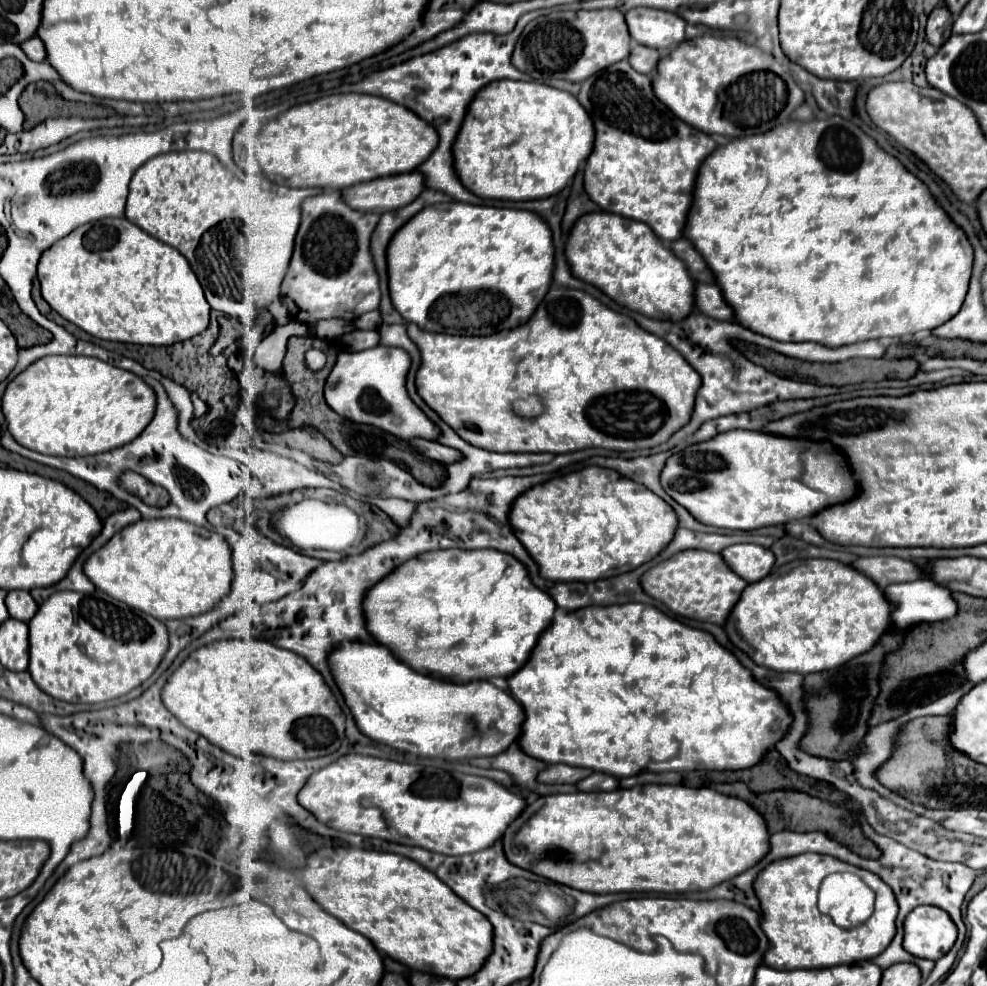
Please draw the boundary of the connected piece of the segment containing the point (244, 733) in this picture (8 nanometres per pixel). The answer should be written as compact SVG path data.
M247 639L215 641L211 645L193 651L185 663L169 677L163 687L165 707L191 731L203 735L209 743L221 747L223 751L239 753L259 753L265 757L275 757L281 761L289 759L317 759L335 753L345 739L345 715L335 703L335 697L321 673L313 671L301 655L275 647L273 643Z

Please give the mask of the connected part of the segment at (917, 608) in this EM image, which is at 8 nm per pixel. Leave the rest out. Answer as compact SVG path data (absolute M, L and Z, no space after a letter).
M929 579L893 583L885 589L885 595L891 603L897 603L893 611L893 625L901 629L915 623L945 621L957 615L957 601L951 591Z

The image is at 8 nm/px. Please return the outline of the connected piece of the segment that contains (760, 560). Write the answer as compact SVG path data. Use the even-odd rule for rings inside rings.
M731 545L721 551L725 563L747 583L757 583L771 573L775 555L761 545Z

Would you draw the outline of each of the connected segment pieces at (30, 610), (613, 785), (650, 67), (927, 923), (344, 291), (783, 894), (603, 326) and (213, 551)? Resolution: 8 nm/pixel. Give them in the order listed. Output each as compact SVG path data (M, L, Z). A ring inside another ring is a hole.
M9 591L5 603L7 603L9 615L25 623L29 623L29 619L33 619L33 615L37 613L37 603L29 595L29 591Z
M593 773L577 783L581 791L615 791L619 789L619 779L605 773Z
M633 43L631 47L631 53L629 53L629 63L635 71L641 71L645 75L653 73L657 63L661 59L661 53L657 49L651 49L651 47L645 47L645 45L639 45L639 43Z
M921 905L905 917L903 947L915 957L937 961L953 947L955 939L957 927L939 907Z
M325 191L303 201L303 219L281 295L291 305L291 315L305 323L309 333L321 319L343 317L351 321L379 309L379 275L371 255L371 235L377 223L377 213L349 207L341 191Z
M803 853L771 863L759 873L753 887L761 901L761 927L769 939L769 949L763 957L763 963L773 969L821 969L835 965L851 965L877 957L893 941L895 917L899 911L893 889L885 881L881 881L879 875L859 869L851 863L819 853ZM845 871L859 875L877 893L873 915L853 929L837 927L829 915L823 915L817 909L817 893L821 881L831 873Z
M551 287L549 295L543 299L543 303L537 307L535 315L521 327L515 327L511 331L501 331L491 337L453 337L453 335L441 335L441 333L427 333L419 329L417 325L409 325L409 337L421 351L421 367L417 373L417 393L421 399L449 425L461 435L461 439L469 441L471 445L477 445L487 451L517 451L517 453L571 453L581 451L589 447L603 447L611 451L635 451L635 449L651 449L661 443L665 443L675 431L685 427L689 423L689 411L693 409L693 395L697 395L697 387L701 387L701 377L673 347L669 347L663 339L657 339L657 335L649 335L649 331L637 327L637 323L621 313L611 311L609 307L601 305L597 299L587 295L579 289L569 287ZM537 395L541 397L541 403L545 411L531 419L521 421L521 417L513 411L513 401L525 399Z
M141 519L93 553L85 575L113 599L165 621L209 611L217 599L229 595L235 573L223 535L181 519Z

